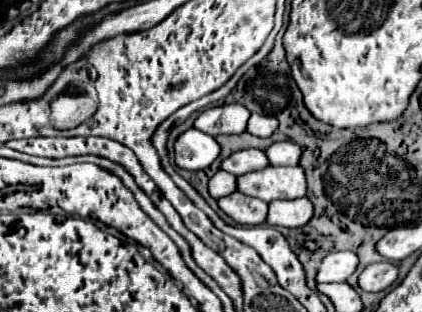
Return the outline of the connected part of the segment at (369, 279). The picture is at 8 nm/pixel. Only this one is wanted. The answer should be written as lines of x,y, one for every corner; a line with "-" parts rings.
390,263
390,265
368,265
360,277
358,277
358,287
362,291
384,291
388,289
398,277
398,269

